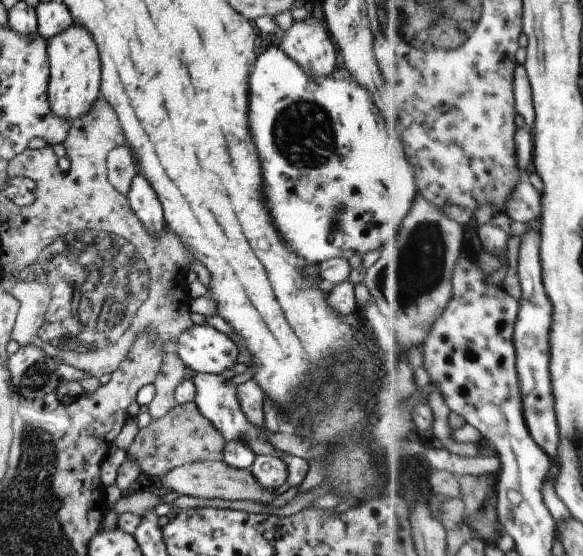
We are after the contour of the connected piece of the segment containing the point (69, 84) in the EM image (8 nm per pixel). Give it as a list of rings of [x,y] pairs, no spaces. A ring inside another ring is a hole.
[[[73,22],[46,39],[46,47],[49,73],[46,95],[49,110],[64,120],[73,120],[86,113],[99,96],[100,60],[97,58],[97,48],[89,32]]]

